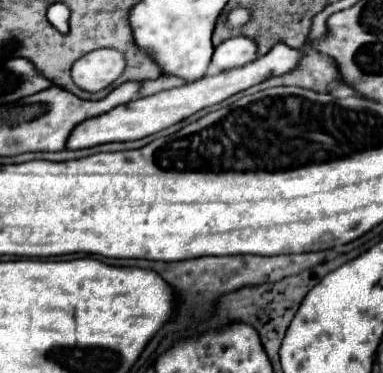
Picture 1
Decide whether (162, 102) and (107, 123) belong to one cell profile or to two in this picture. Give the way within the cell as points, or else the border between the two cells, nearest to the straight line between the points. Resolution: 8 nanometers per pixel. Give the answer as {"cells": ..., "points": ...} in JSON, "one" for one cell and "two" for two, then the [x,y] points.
{"cells":"one","points":[[149,107]]}

